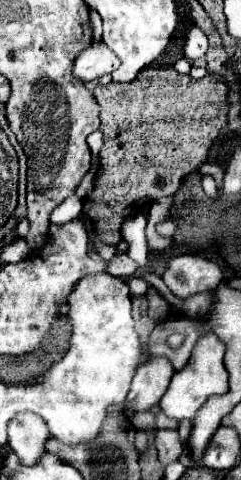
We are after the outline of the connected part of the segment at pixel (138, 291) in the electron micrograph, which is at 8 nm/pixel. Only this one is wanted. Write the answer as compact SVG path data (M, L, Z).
M131 277L131 279L127 279L127 283L129 283L129 289L133 299L143 297L143 295L147 293L147 281L145 281L145 279L141 279L141 277Z

